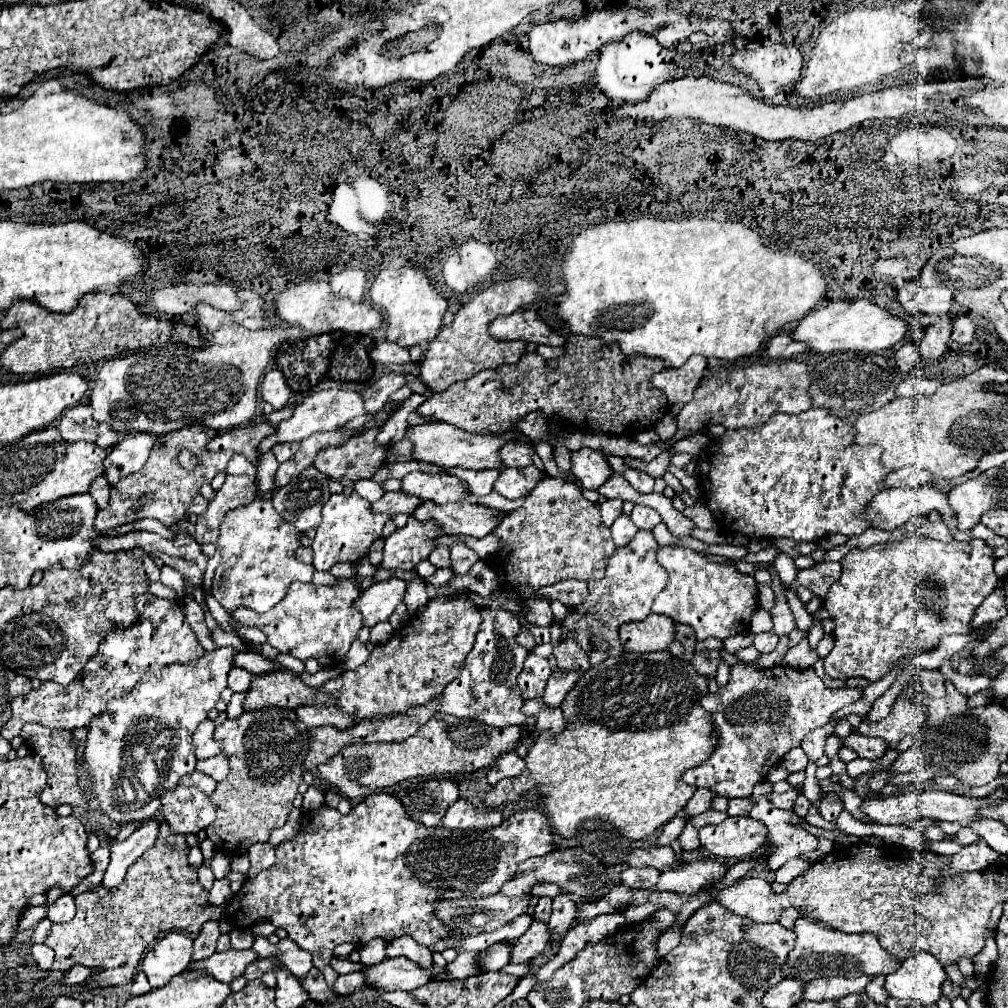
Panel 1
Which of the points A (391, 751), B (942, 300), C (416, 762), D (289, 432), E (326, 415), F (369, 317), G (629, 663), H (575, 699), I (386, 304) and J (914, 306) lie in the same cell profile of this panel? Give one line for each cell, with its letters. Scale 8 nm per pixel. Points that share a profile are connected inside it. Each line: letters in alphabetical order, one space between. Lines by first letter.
A C
B J
D E
F
G H
I

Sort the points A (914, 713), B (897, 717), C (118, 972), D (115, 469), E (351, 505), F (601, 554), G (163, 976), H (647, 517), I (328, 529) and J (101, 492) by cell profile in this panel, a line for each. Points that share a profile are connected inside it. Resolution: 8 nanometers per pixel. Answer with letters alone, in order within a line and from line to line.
A B
C
D
E I
F
G
H
J

